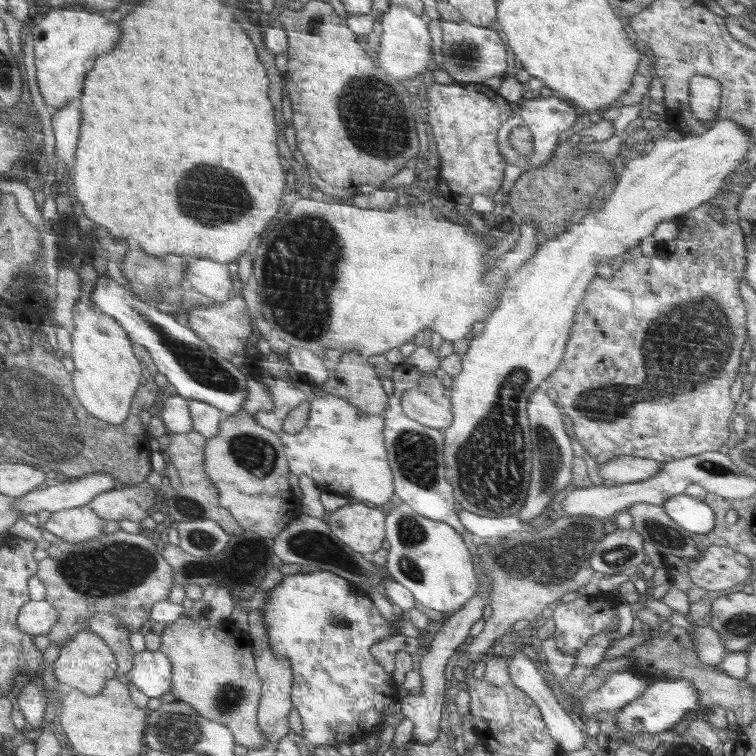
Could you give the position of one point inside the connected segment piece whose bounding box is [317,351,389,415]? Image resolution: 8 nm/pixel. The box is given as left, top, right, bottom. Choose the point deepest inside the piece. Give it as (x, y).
(352, 378)

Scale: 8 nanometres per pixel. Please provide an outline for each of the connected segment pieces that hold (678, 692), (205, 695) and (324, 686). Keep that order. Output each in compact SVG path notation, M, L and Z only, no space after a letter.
M686 679L659 681L645 688L634 700L625 704L616 712L616 726L628 733L660 733L671 729L686 714L698 710L701 704L697 690Z
M183 614L178 622L171 623L163 632L163 645L161 650L170 657L174 663L174 684L171 692L182 702L189 704L200 716L218 724L227 726L234 734L236 744L246 749L264 748L268 744L268 738L258 725L258 708L262 701L262 678L257 675L254 663L254 649L246 632L234 628L228 620L228 630L224 626L196 626L192 620L186 620Z
M327 570L284 575L280 583L271 589L262 608L264 622L268 626L268 641L271 642L274 655L286 657L290 661L294 674L291 701L302 720L303 739L311 748L358 743L358 732L368 734L372 726L380 722L384 710L402 699L398 683L378 665L370 653L370 648L382 637L400 635L401 615L394 622L386 622L374 608L372 600L354 590L345 578Z

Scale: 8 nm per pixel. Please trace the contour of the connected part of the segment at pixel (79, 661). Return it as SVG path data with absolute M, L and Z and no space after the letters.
M85 631L78 634L60 650L60 653L59 659L55 662L55 676L58 677L63 686L68 686L71 689L80 689L90 696L96 696L104 690L109 680L117 679L119 675L120 662L119 658L116 657L114 649L111 648L102 636L94 631Z

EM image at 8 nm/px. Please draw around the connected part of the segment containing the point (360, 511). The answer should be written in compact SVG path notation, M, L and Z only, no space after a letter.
M364 502L348 504L331 511L325 521L330 530L356 552L366 555L381 549L384 514L378 510L378 506L368 508Z

